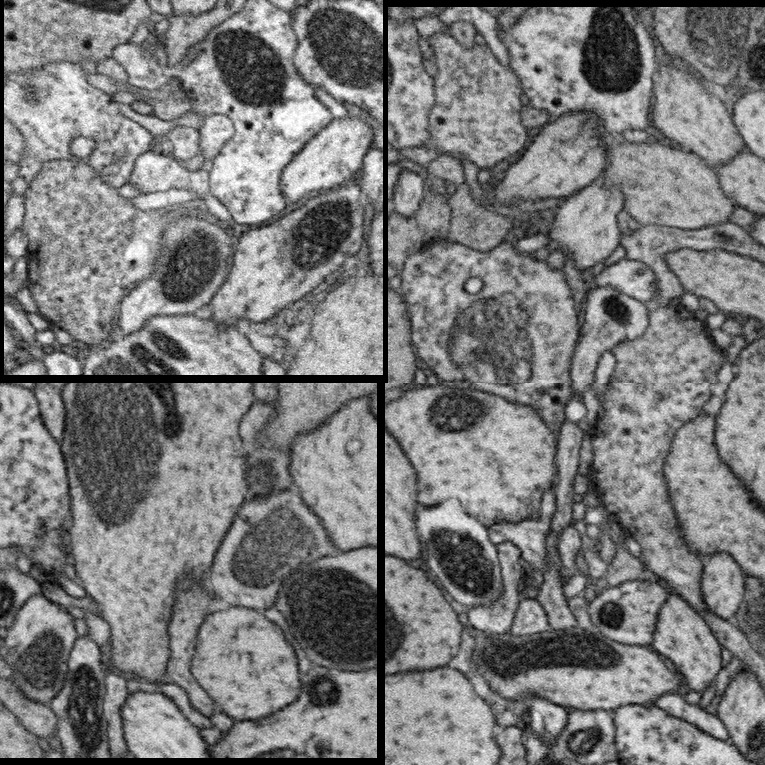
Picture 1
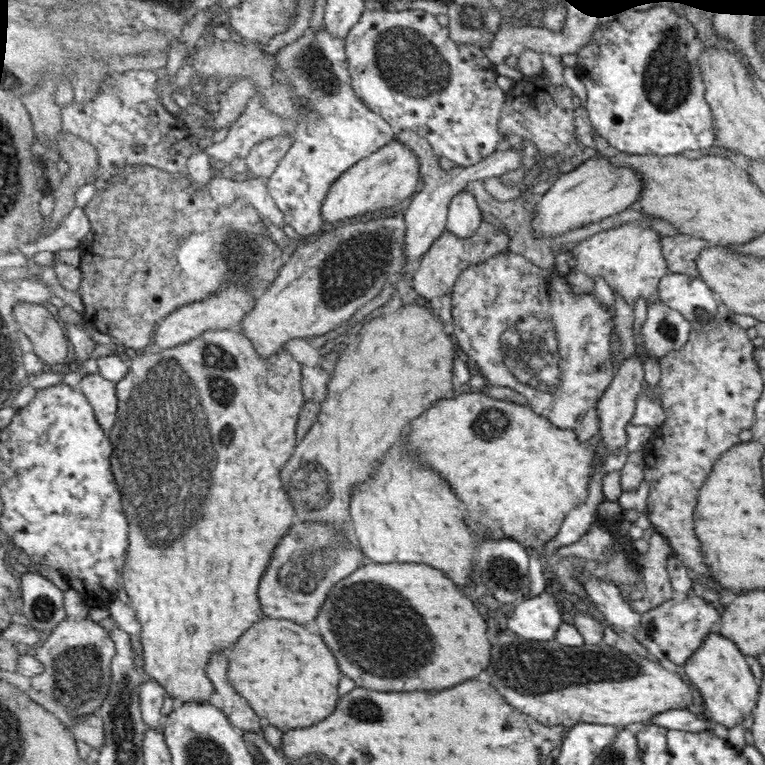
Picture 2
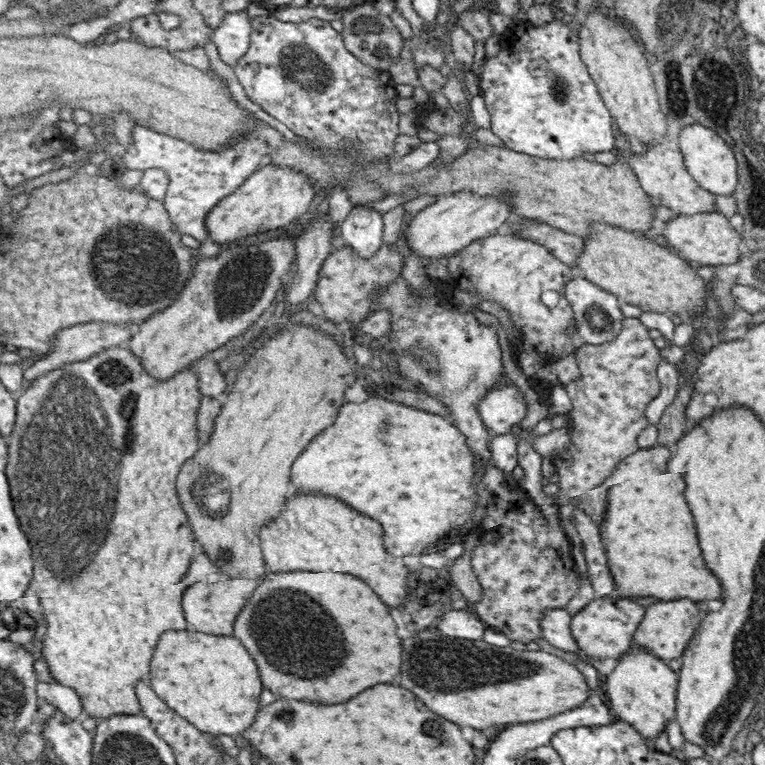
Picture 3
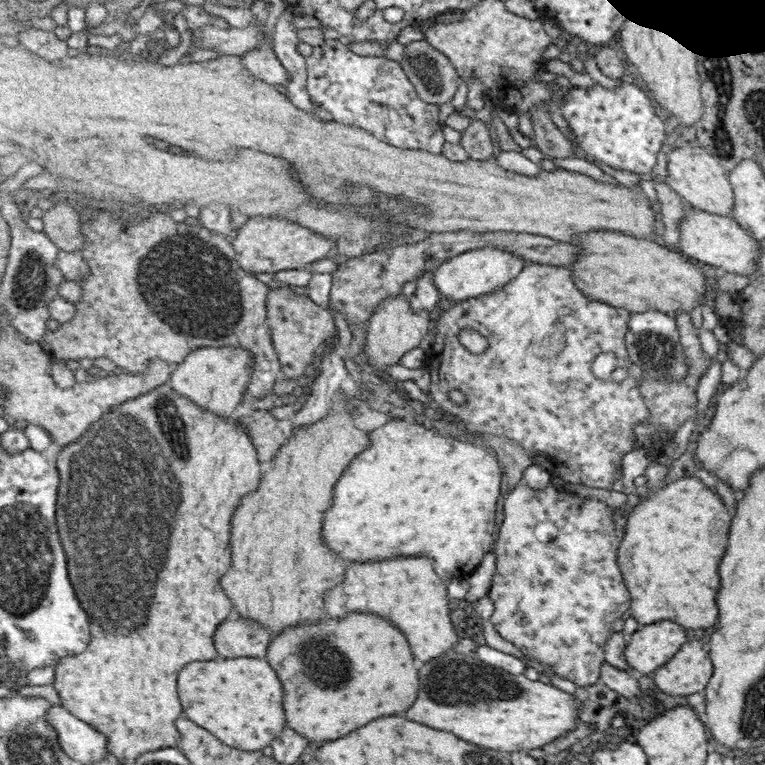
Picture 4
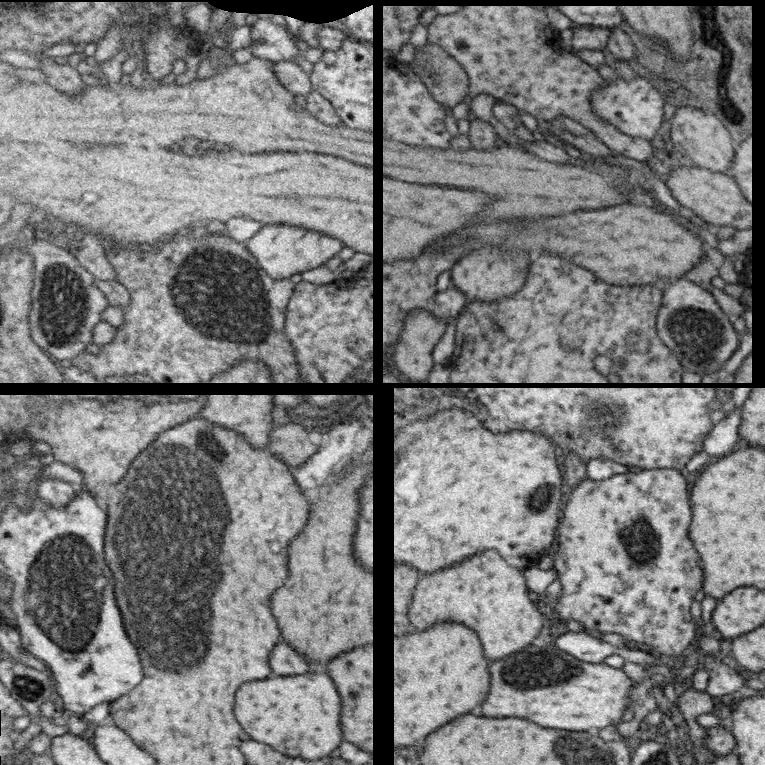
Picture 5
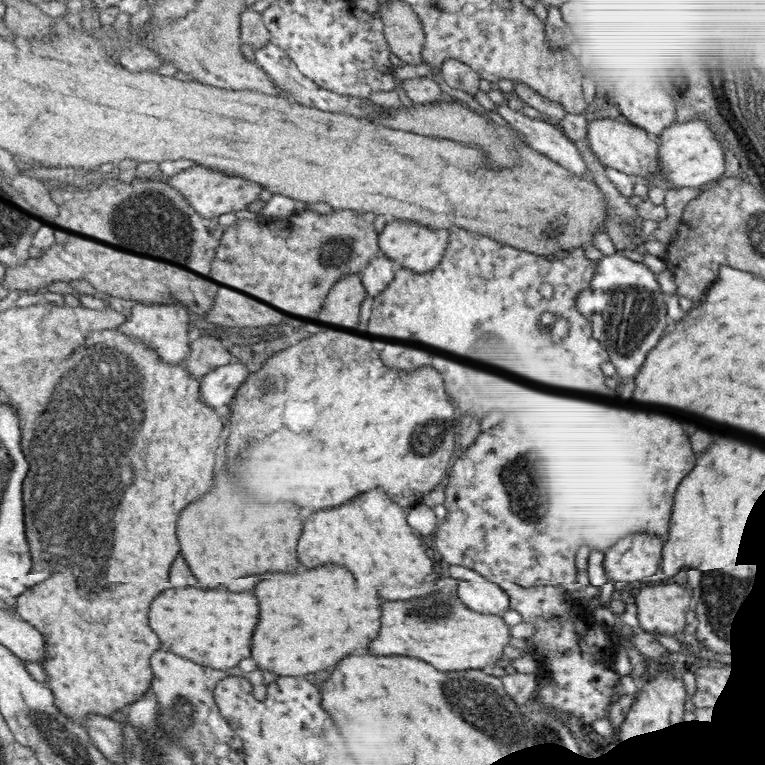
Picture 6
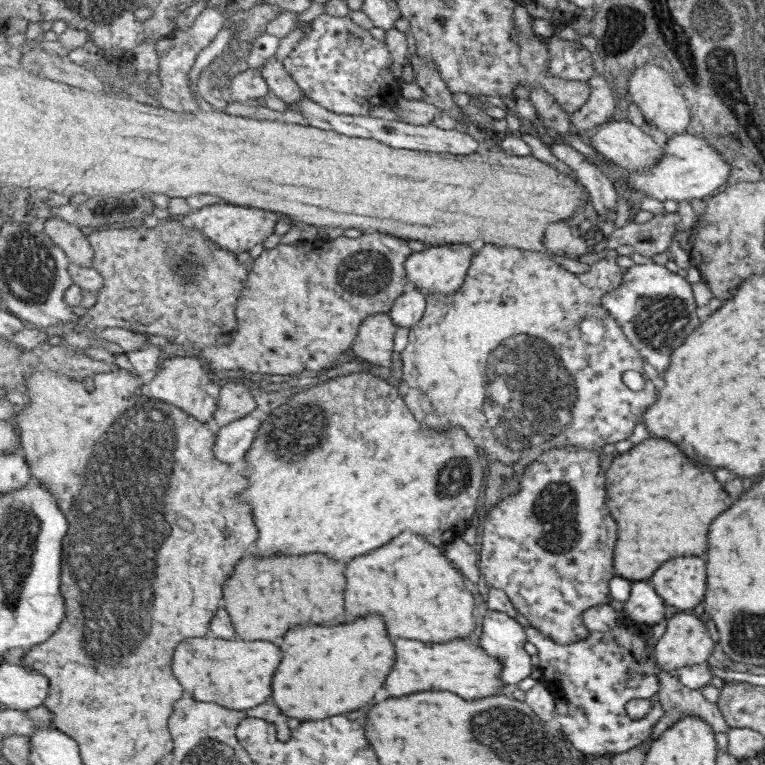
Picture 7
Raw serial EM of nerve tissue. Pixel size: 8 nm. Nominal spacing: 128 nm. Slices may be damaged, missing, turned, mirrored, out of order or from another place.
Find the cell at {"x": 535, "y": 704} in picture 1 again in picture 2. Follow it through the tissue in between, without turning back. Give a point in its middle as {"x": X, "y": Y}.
{"x": 583, "y": 742}

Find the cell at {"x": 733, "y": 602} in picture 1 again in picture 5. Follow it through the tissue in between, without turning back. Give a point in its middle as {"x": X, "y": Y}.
{"x": 761, "y": 649}

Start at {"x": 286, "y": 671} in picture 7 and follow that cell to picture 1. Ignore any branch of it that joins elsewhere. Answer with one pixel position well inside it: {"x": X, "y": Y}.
{"x": 347, "y": 609}

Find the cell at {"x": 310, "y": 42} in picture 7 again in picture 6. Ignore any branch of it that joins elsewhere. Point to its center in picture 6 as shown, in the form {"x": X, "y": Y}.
{"x": 342, "y": 48}

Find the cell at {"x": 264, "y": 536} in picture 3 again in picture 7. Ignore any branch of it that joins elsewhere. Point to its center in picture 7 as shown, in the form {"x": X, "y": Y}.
{"x": 425, "y": 598}

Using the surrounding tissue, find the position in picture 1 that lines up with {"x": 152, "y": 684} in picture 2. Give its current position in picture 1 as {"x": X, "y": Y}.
{"x": 111, "y": 681}

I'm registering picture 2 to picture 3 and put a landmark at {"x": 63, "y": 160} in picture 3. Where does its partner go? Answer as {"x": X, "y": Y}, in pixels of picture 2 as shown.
{"x": 166, "y": 149}

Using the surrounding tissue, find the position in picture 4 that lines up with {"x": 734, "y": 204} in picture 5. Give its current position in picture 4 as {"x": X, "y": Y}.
{"x": 714, "y": 236}

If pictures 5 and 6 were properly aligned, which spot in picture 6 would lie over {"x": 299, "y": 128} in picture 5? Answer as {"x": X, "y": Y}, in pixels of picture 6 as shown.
{"x": 246, "y": 66}

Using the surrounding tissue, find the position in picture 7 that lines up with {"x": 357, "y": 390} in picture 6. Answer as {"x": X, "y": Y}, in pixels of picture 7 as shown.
{"x": 391, "y": 430}

